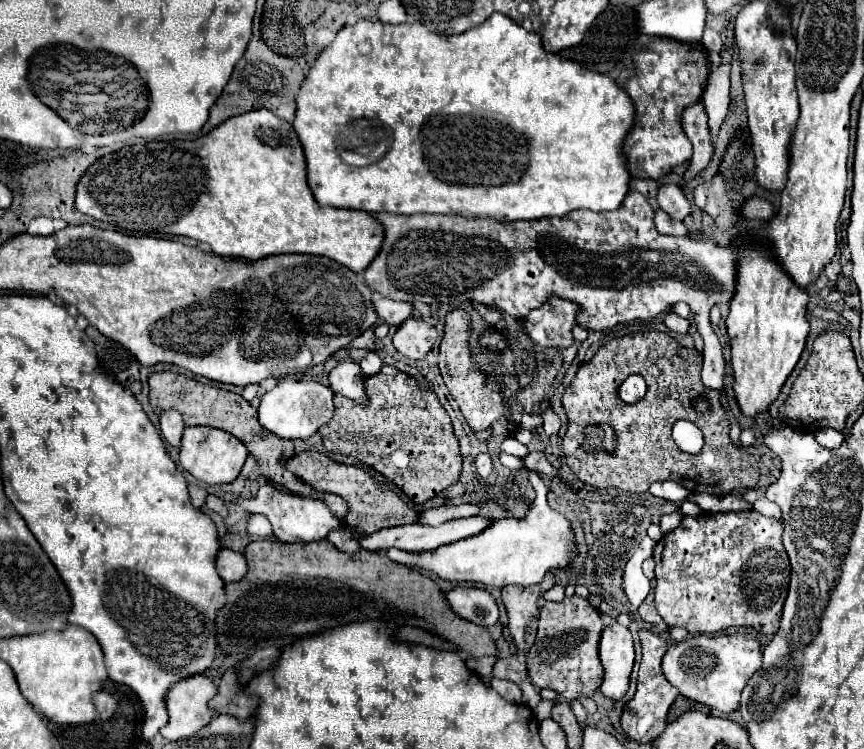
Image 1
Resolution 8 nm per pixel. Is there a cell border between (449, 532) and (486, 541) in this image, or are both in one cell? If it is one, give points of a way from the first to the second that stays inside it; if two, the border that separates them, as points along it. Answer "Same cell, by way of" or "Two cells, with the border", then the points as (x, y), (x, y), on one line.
Two cells, with the border (437, 548), (445, 544), (451, 544), (451, 542), (458, 542), (478, 536), (494, 523)

